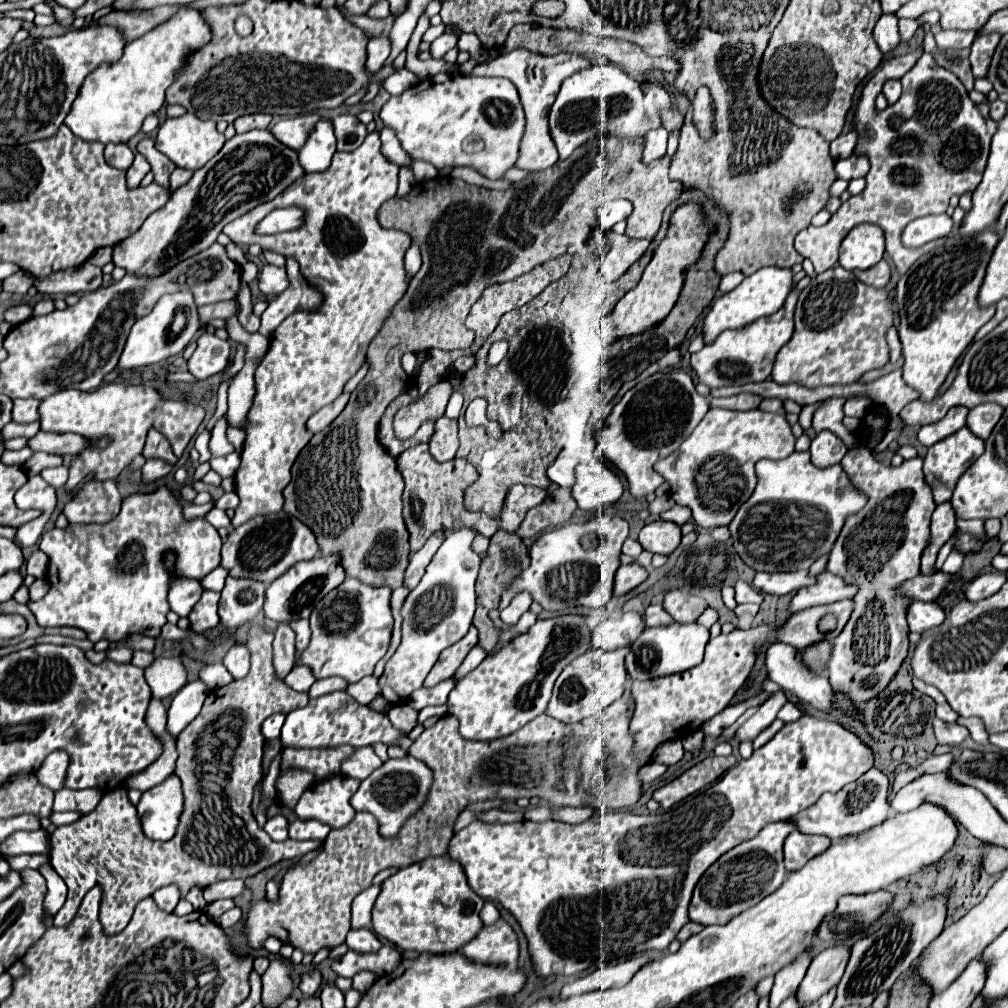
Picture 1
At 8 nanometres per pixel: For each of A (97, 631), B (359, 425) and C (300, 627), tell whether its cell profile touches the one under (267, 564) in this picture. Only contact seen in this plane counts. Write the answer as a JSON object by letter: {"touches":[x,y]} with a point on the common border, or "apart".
{"A":{"touches":[220,552]},"B":{"touches":[305,525]},"C":"apart"}

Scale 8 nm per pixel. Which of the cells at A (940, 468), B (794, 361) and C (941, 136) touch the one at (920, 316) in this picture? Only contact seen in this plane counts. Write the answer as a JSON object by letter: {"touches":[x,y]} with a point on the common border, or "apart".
{"A":"apart","B":{"touches":[895,313]},"C":{"touches":[923,255]}}

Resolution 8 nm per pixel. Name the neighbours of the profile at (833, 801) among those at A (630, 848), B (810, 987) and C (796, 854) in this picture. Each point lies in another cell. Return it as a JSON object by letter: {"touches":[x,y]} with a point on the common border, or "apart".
{"A":{"touches":[831,792]},"B":"apart","C":{"touches":[814,834]}}

